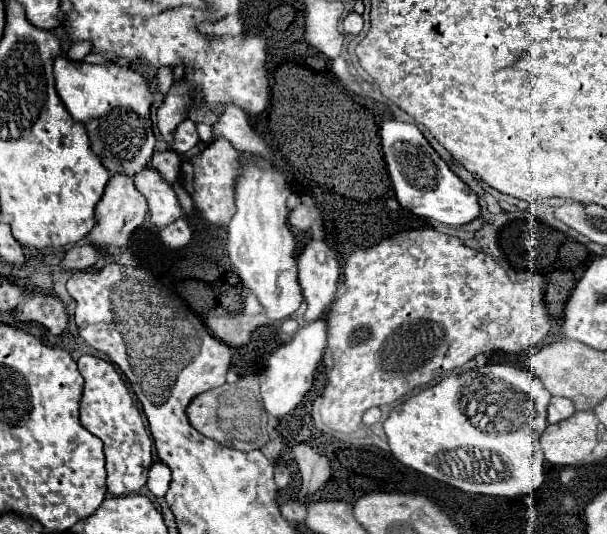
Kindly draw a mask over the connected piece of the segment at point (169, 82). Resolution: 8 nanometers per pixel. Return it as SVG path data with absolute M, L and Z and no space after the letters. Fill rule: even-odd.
M161 68L157 72L157 90L165 96L167 90L171 90L171 86L173 86L173 72L169 68Z

